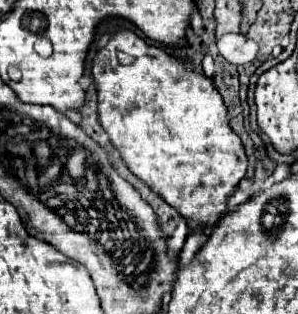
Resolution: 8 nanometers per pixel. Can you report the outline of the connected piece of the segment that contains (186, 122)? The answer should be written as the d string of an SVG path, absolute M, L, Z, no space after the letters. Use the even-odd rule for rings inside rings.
M116 27L116 29L110 33L108 45L96 51L94 61L92 61L92 79L94 79L94 85L96 85L96 91L98 91L98 119L100 119L100 125L102 125L104 131L108 133L112 145L118 149L118 153L120 153L120 157L124 159L124 163L128 165L128 169L130 169L138 179L142 179L152 191L156 191L166 203L170 203L174 209L178 209L178 213L180 213L182 217L188 219L190 227L206 227L206 225L216 223L216 219L218 219L218 217L224 213L224 209L226 209L228 197L234 193L238 181L246 175L246 165L248 165L248 161L246 161L246 153L244 153L244 147L242 147L240 137L230 129L224 99L222 99L222 95L218 93L218 89L214 87L212 79L206 77L200 69L196 69L192 63L170 55L164 47L146 45L146 41L144 41L142 37L138 37L132 29L126 29L126 27Z

